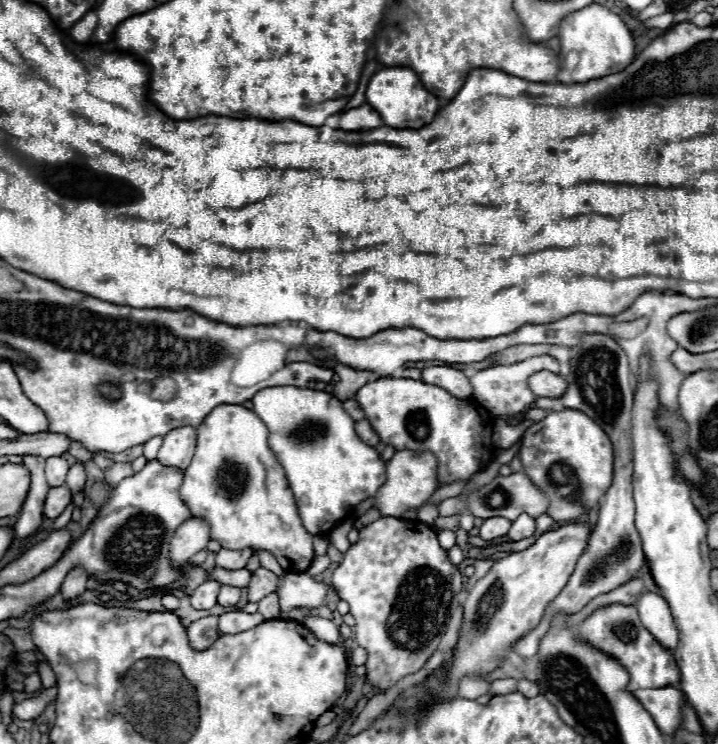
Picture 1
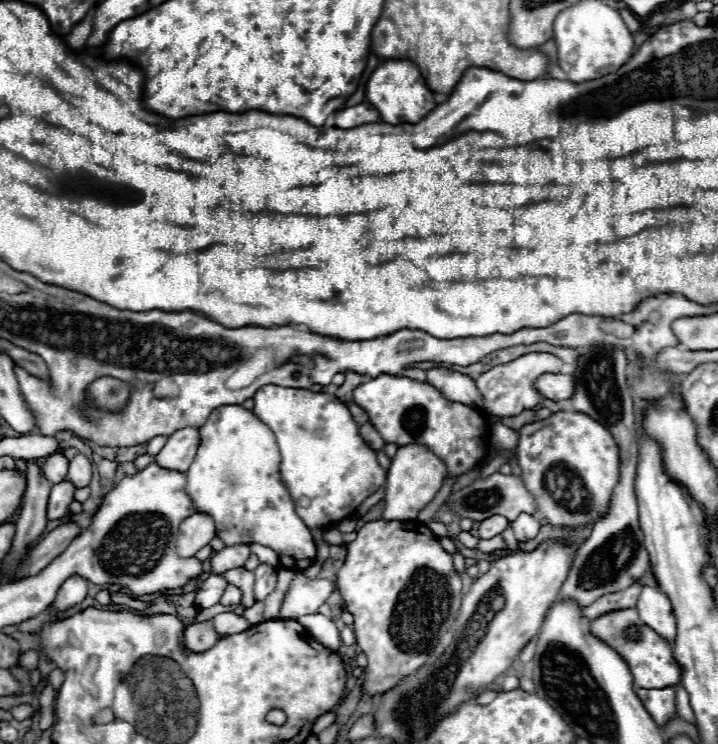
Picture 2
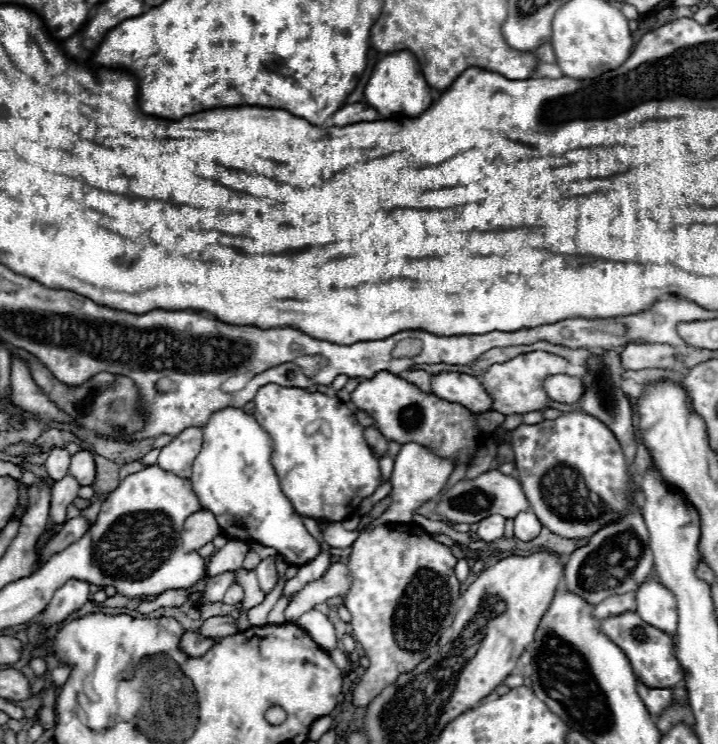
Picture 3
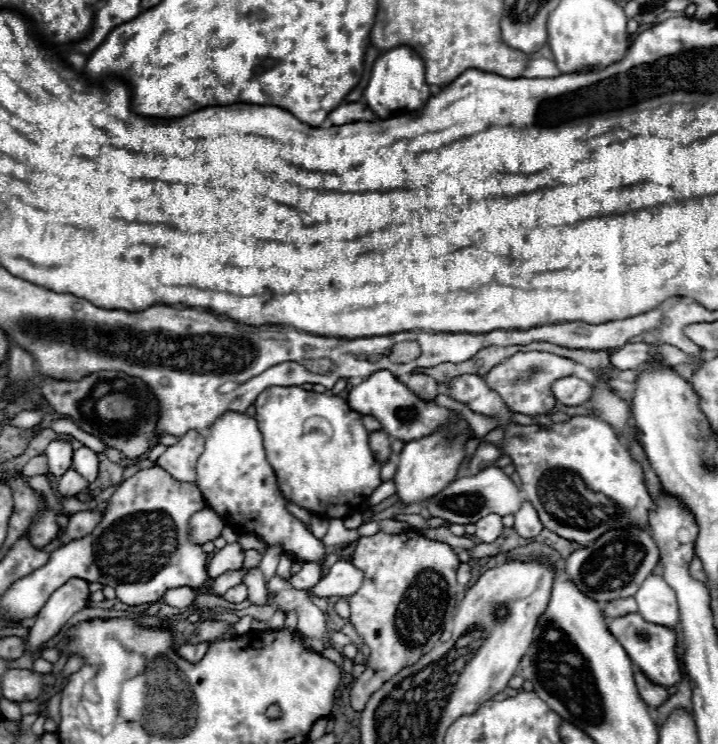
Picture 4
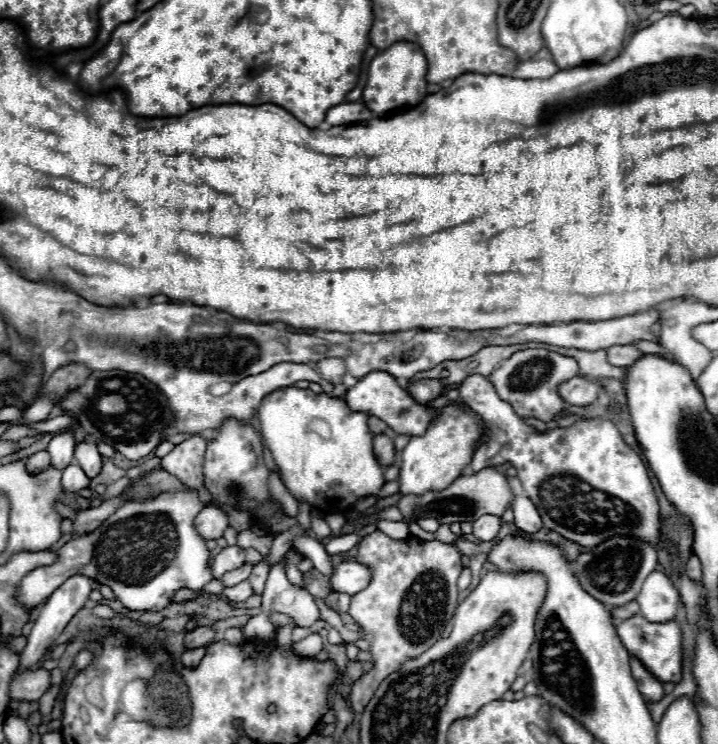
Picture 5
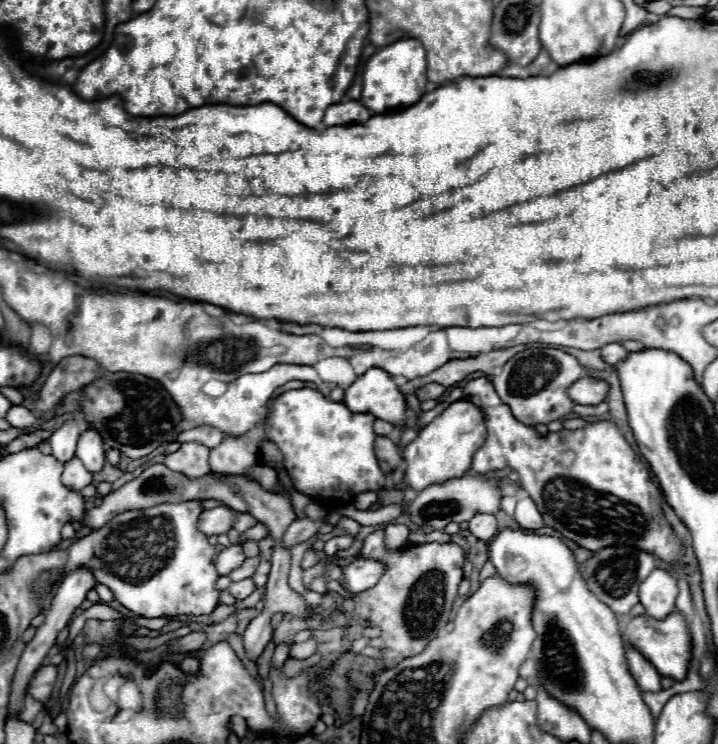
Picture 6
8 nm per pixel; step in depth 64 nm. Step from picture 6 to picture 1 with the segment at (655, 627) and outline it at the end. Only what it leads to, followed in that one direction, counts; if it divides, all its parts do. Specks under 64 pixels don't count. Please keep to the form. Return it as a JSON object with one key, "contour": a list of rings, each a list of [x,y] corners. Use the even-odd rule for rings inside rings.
{"contour":[[[612,604],[596,610],[580,624],[580,638],[600,648],[602,652],[616,658],[630,674],[628,690],[634,692],[638,688],[664,688],[680,682],[680,670],[670,650],[664,650],[656,638],[642,626],[638,612],[634,606]]]}

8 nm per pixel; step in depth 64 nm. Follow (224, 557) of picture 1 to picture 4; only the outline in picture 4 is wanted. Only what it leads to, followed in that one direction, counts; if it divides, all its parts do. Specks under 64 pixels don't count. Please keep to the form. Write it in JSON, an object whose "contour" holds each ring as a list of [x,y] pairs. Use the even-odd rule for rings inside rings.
{"contour":[[[226,544],[222,550],[218,550],[208,564],[208,576],[218,578],[220,574],[228,570],[240,570],[244,562],[244,550],[240,544]]]}

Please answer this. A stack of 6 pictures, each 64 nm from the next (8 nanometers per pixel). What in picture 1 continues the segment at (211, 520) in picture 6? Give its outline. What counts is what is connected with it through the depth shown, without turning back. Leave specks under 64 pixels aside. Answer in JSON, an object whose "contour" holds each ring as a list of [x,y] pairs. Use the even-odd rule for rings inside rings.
{"contour":[[[202,518],[186,520],[174,534],[170,542],[170,560],[174,566],[188,562],[196,552],[204,550],[210,542],[210,526]]]}

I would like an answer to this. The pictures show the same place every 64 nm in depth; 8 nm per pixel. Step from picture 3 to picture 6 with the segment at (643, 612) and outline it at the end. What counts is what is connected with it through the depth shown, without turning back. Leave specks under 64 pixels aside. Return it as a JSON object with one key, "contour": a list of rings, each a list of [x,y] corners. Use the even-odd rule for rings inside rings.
{"contour":[[[654,568],[640,586],[640,604],[646,608],[646,616],[666,618],[674,610],[674,600],[678,596],[676,578],[662,568]]]}

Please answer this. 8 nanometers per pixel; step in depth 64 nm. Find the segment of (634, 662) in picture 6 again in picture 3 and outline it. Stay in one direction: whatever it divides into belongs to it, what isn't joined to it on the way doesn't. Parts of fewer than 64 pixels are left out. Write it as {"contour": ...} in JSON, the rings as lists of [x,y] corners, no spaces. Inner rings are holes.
{"contour":[[[638,680],[638,694],[652,714],[660,714],[672,702],[672,690],[670,688],[650,688],[640,680]]]}

